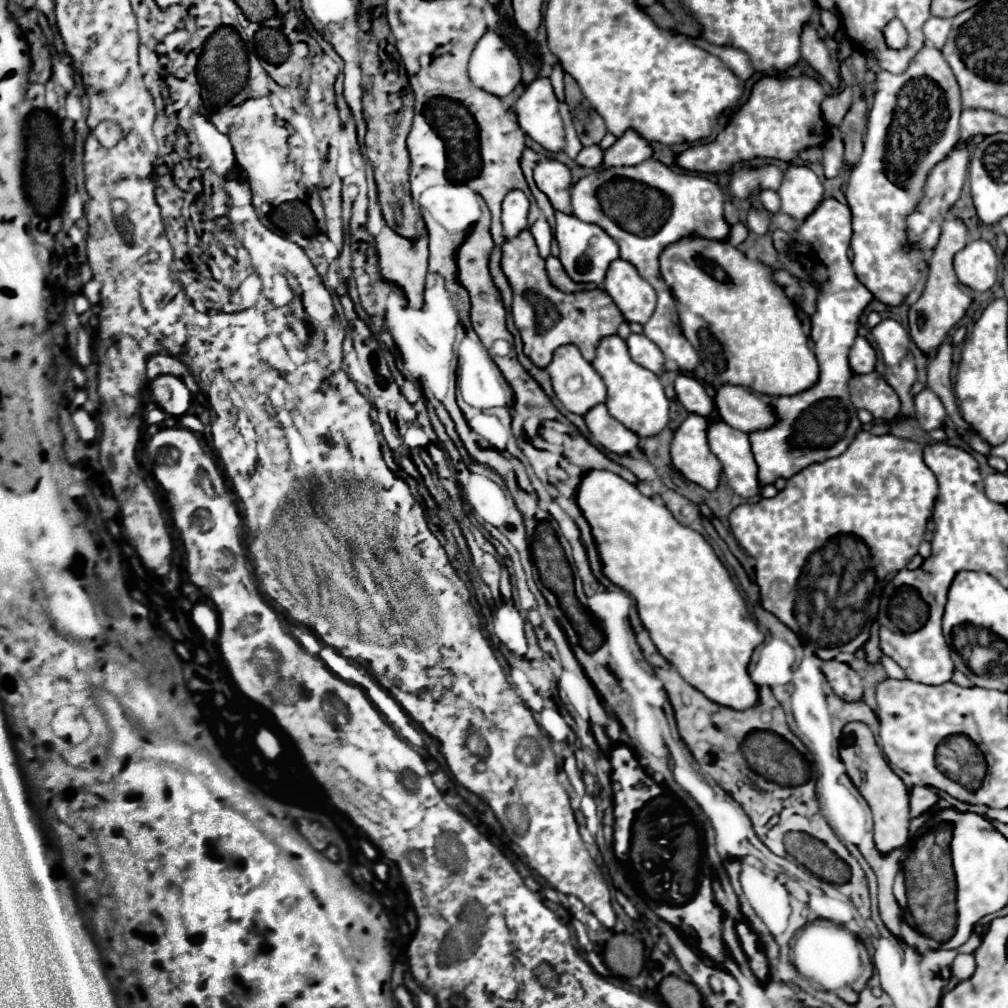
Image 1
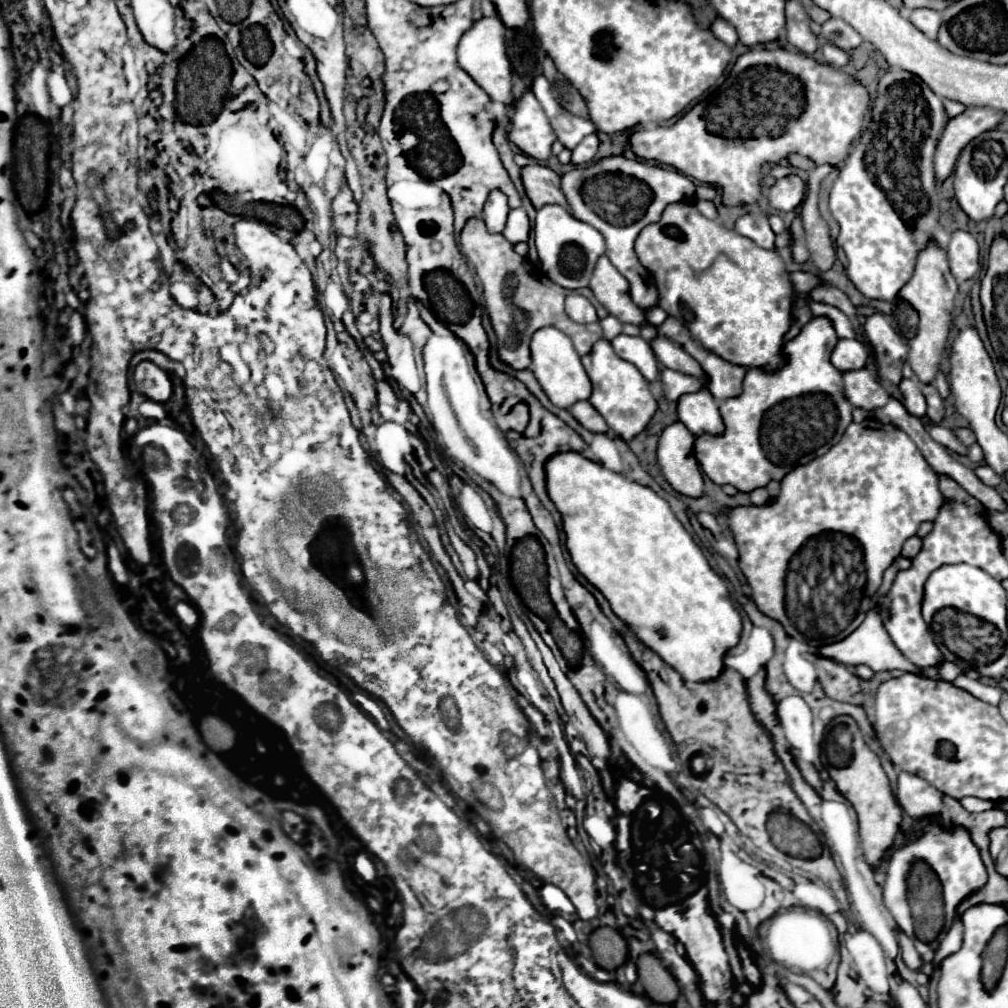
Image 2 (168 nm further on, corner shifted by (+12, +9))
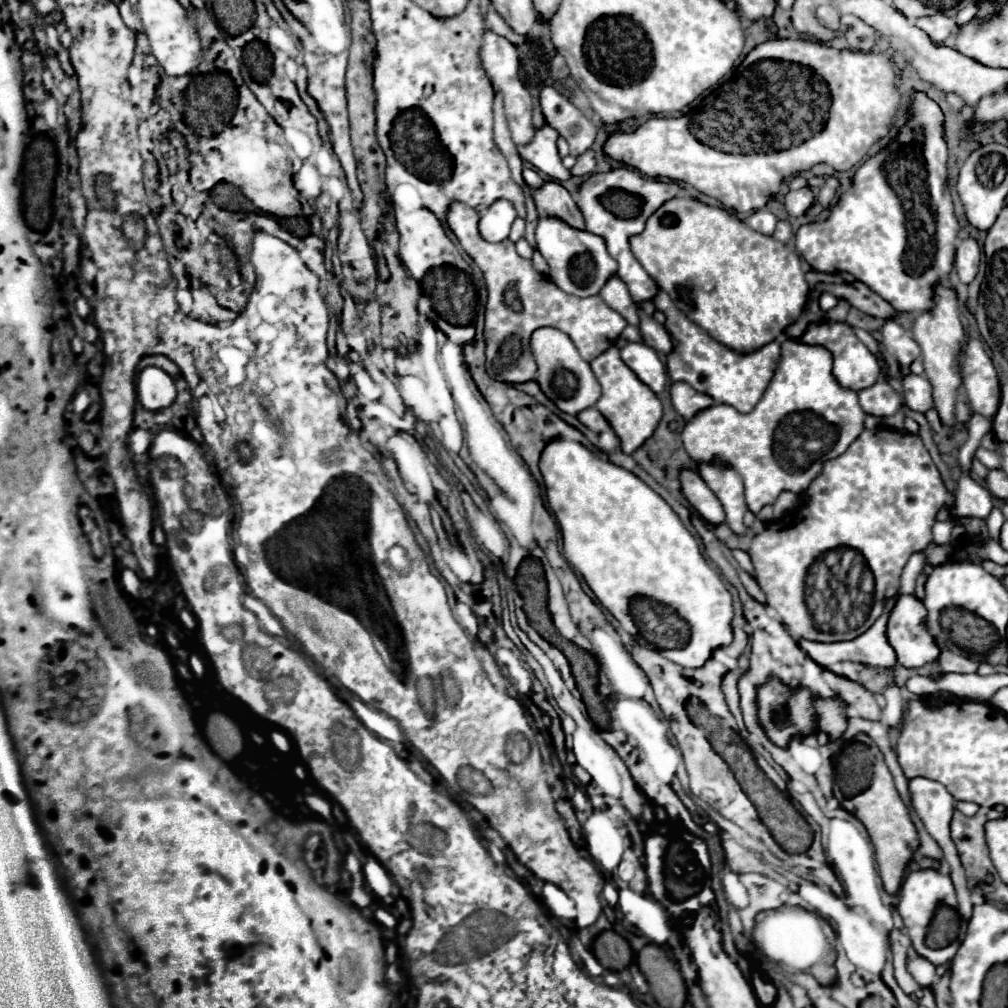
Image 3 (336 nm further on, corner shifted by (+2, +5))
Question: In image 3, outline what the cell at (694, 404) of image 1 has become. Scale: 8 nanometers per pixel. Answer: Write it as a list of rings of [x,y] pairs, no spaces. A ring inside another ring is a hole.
[[[658,292],[654,304],[660,312],[666,314],[664,326],[674,340],[674,352],[668,356],[670,380],[690,384],[694,390],[708,394],[716,404],[728,404],[738,408],[740,412],[750,412],[762,398],[762,392],[766,390],[766,384],[774,374],[774,364],[780,356],[780,344],[768,344],[766,348],[760,348],[752,354],[736,354],[724,344],[718,344],[708,332],[704,332],[702,328],[698,328],[698,324],[678,312],[666,292]]]

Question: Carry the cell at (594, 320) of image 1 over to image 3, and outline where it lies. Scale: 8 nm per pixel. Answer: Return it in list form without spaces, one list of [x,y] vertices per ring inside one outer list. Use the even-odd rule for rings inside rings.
[[[454,204],[450,208],[450,228],[458,236],[462,248],[472,256],[478,268],[484,272],[488,288],[486,304],[486,370],[490,376],[502,382],[528,382],[536,376],[536,362],[530,350],[530,336],[534,330],[552,326],[566,332],[576,344],[580,356],[586,362],[598,358],[608,350],[626,328],[626,320],[614,312],[600,296],[578,298],[562,292],[552,280],[538,274],[532,266],[532,260],[526,260],[516,254],[516,248],[510,240],[498,244],[486,242],[478,232],[480,214],[466,204]]]

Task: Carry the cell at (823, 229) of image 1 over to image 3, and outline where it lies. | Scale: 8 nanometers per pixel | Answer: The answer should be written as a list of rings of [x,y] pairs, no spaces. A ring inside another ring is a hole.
[[[782,342],[782,356],[776,364],[774,376],[756,404],[748,414],[738,412],[726,404],[714,404],[708,410],[702,410],[694,420],[682,430],[682,442],[688,456],[698,464],[728,464],[734,468],[742,482],[748,508],[758,514],[762,506],[774,504],[780,492],[790,490],[794,494],[804,494],[808,484],[818,476],[822,464],[832,460],[848,450],[848,446],[864,430],[864,412],[858,404],[858,394],[850,388],[844,388],[832,374],[832,352],[824,346],[810,346],[802,342]]]

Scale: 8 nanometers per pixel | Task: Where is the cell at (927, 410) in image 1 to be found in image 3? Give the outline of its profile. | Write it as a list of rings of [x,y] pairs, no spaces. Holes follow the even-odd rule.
[[[916,374],[904,376],[902,386],[904,386],[904,402],[910,410],[928,412],[934,406],[932,388],[924,376],[916,376]]]

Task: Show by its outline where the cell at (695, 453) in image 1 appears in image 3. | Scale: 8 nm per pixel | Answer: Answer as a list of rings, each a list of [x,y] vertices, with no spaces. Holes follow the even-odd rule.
[[[688,468],[680,470],[680,484],[690,506],[698,510],[710,524],[720,524],[726,520],[724,510],[720,508],[720,500],[708,488],[708,484],[700,478],[698,472],[688,470]]]

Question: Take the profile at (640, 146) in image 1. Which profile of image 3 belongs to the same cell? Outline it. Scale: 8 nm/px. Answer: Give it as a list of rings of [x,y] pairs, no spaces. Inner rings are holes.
[[[586,150],[584,154],[578,156],[578,162],[576,166],[570,170],[574,176],[588,176],[592,174],[596,168],[596,156],[594,156],[594,150]]]

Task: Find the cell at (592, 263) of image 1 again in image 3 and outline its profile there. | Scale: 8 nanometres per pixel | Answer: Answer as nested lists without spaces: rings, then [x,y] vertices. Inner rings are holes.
[[[542,218],[536,226],[536,244],[540,254],[550,266],[550,280],[558,284],[566,294],[572,296],[594,296],[606,284],[606,280],[616,272],[618,264],[610,256],[606,242],[602,236],[592,234],[588,230],[578,230],[566,224],[560,218]]]

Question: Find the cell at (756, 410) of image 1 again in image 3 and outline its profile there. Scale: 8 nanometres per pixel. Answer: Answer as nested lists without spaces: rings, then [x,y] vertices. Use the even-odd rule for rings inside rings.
[[[640,312],[640,320],[642,320],[642,324],[638,328],[644,336],[644,342],[650,344],[650,348],[654,348],[662,358],[666,358],[674,350],[672,338],[666,332],[666,328],[662,324],[658,324],[656,320],[652,320],[650,316],[646,316],[644,312]]]

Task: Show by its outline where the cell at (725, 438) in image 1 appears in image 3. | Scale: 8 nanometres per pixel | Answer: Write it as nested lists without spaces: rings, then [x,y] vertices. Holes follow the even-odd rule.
[[[672,384],[670,386],[670,396],[672,396],[674,408],[686,420],[692,420],[698,412],[708,410],[710,406],[714,406],[714,400],[710,396],[694,392],[694,388],[690,388],[688,384]]]

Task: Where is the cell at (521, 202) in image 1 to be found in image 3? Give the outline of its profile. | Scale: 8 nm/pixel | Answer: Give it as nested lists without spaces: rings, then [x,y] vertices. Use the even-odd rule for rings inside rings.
[[[496,200],[486,210],[486,214],[480,216],[478,228],[482,232],[482,238],[490,240],[490,242],[506,240],[510,234],[510,226],[512,226],[514,218],[516,218],[514,206],[508,200]]]

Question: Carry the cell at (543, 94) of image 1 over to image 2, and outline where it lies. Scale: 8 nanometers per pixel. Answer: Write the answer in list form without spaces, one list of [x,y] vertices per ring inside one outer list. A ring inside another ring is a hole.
[[[530,90],[516,102],[516,114],[508,138],[534,160],[550,158],[550,146],[556,140],[556,134]]]

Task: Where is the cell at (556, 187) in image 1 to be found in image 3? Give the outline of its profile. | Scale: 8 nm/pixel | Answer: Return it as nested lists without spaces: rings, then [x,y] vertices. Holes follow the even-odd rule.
[[[556,180],[544,182],[544,186],[532,192],[532,198],[536,202],[540,218],[558,216],[560,220],[566,220],[566,224],[574,228],[584,228],[584,216],[580,208],[576,206],[570,192],[560,182]]]

